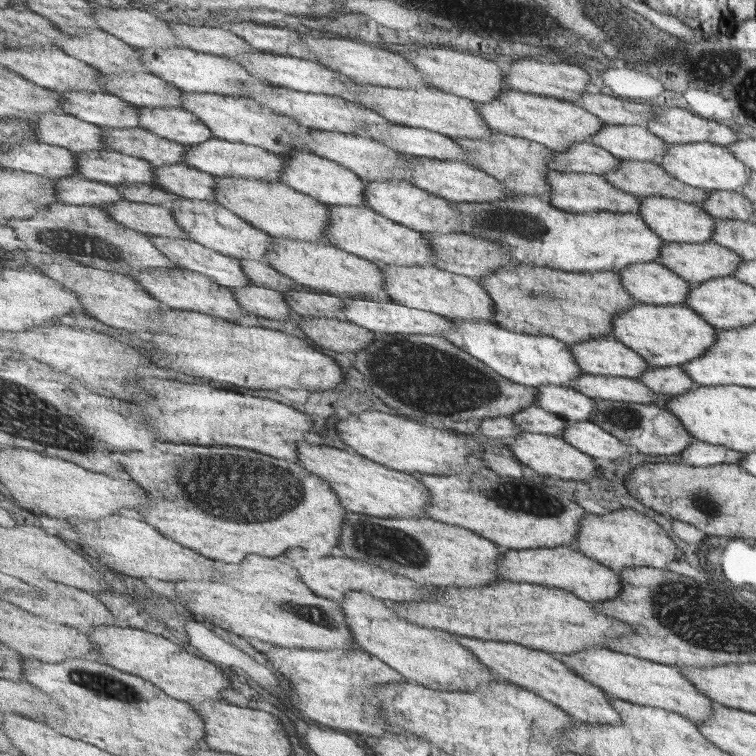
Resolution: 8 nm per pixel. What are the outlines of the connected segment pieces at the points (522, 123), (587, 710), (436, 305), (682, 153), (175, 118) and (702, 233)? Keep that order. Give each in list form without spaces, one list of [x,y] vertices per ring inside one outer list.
[[[509,87],[504,89],[497,100],[478,103],[478,109],[493,130],[537,141],[558,152],[569,150],[579,142],[589,143],[605,125],[602,118],[585,110],[576,102],[521,92]]]
[[[456,636],[456,639],[473,651],[499,678],[513,682],[554,702],[572,714],[578,722],[590,722],[591,724],[622,724],[624,722],[620,712],[610,701],[611,696],[607,691],[583,678],[567,663],[559,660],[555,654],[535,650],[521,643],[481,640],[463,636]]]
[[[379,260],[374,262],[385,272],[385,292],[390,296],[390,301],[403,306],[415,307],[419,310],[431,311],[447,319],[463,319],[465,321],[491,321],[496,314],[496,305],[487,290],[481,286],[480,279],[465,277],[459,274],[443,271],[433,265],[429,266],[394,266],[385,265]]]
[[[693,142],[689,144],[670,144],[664,157],[657,160],[667,174],[687,183],[689,186],[709,190],[742,190],[747,184],[752,170],[744,162],[737,160],[727,148],[711,143]]]
[[[140,107],[140,126],[163,138],[190,146],[215,137],[200,116],[181,107]]]
[[[659,196],[641,197],[642,210],[639,214],[647,221],[651,230],[665,242],[709,242],[714,232],[715,218],[694,203]]]

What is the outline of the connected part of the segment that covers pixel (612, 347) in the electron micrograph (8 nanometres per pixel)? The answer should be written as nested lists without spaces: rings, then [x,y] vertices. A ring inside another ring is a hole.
[[[610,337],[569,345],[587,374],[639,379],[652,368],[639,351]]]

